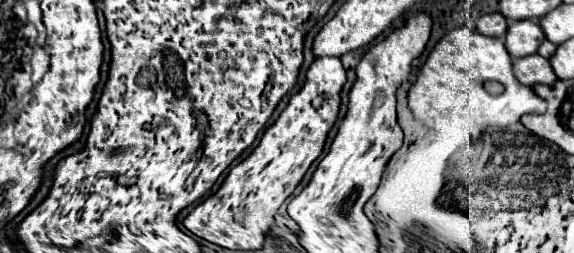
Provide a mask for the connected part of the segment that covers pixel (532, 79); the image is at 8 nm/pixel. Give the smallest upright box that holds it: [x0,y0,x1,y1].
[513,53,557,87]

